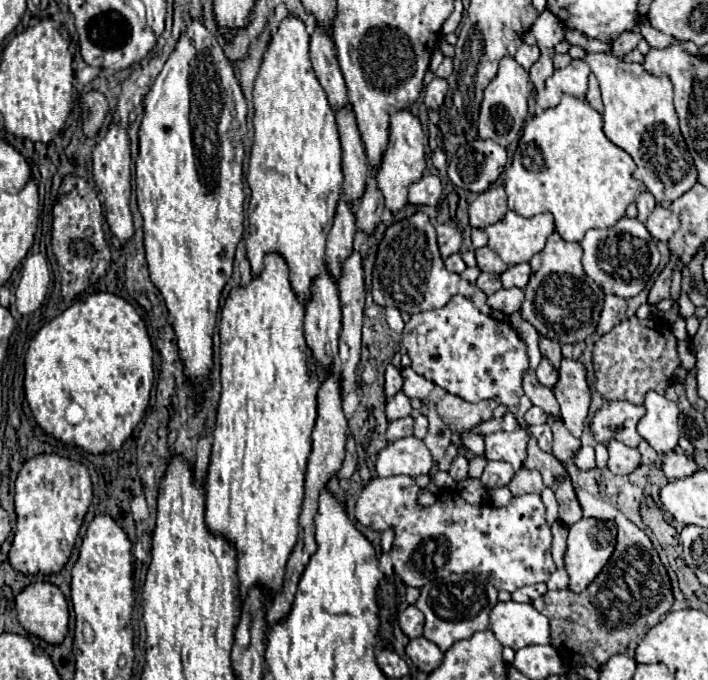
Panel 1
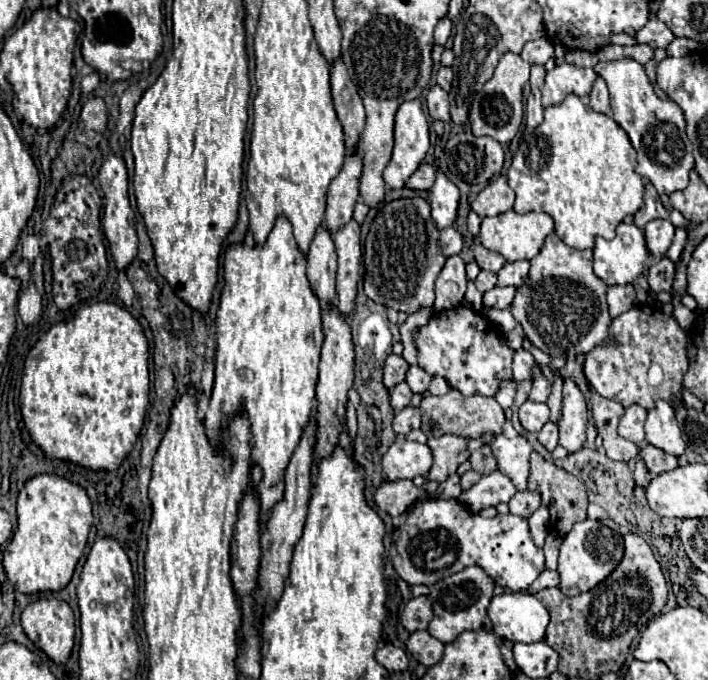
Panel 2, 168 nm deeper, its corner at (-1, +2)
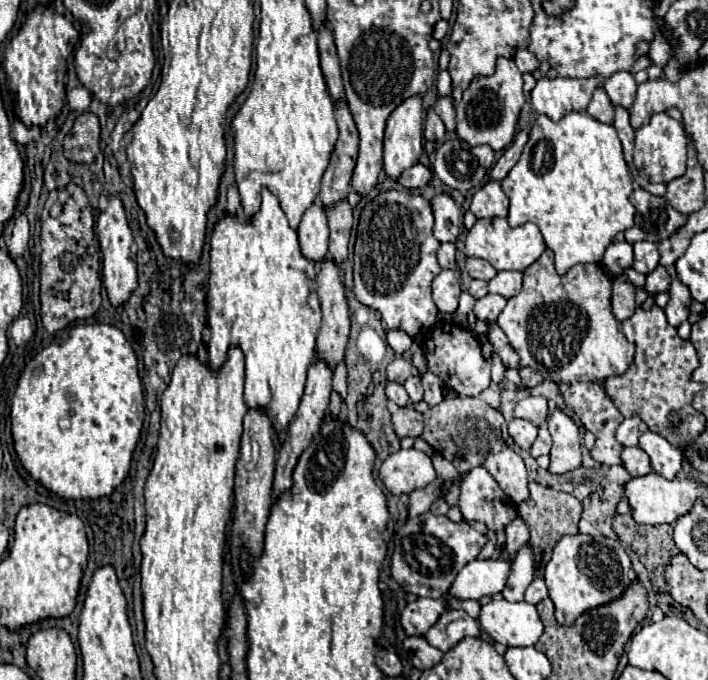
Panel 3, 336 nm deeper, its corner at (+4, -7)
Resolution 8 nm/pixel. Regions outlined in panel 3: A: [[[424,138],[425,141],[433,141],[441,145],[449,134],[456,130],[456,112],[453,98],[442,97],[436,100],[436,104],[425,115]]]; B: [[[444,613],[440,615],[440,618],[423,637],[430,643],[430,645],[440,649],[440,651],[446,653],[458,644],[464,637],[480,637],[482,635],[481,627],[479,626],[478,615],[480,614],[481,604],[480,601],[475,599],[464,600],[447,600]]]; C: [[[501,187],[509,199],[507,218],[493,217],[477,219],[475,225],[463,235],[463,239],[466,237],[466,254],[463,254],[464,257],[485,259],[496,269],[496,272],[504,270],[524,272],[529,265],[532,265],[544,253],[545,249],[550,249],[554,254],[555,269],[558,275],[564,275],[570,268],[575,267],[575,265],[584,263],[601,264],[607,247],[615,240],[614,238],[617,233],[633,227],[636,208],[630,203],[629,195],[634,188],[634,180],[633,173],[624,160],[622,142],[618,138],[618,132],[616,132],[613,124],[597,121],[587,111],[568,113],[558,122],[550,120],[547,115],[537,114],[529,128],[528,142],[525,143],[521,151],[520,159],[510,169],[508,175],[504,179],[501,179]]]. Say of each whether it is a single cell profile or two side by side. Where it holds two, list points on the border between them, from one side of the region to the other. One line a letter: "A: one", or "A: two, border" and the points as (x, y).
A: two, border (433, 107), (441, 121), (448, 134)
B: two, border (446, 610), (465, 610), (476, 621)
C: two, border (507, 218), (511, 226), (531, 222), (539, 231), (547, 248)

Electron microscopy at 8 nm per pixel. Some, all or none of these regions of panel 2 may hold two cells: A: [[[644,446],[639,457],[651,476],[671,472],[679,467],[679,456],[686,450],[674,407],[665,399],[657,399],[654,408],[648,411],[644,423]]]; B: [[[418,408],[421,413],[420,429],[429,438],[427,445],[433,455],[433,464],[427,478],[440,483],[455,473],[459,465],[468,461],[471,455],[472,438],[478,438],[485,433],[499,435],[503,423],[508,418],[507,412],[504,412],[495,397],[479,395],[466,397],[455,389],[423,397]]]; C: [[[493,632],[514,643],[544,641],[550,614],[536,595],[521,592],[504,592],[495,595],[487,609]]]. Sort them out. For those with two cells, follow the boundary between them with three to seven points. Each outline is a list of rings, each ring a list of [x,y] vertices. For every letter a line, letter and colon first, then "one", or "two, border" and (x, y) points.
A: two, border (645, 444), (648, 443), (659, 447), (677, 457)
B: two, border (429, 438), (431, 436), (452, 433), (470, 439)
C: one

